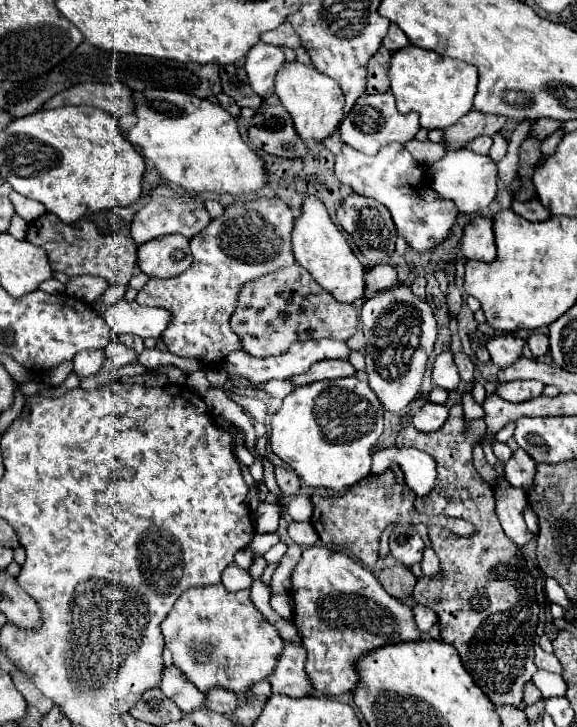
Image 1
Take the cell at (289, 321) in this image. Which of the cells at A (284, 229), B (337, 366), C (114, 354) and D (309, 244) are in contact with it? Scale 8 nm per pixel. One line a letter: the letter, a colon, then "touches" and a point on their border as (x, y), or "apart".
A: touches (238, 295)
B: apart
C: apart
D: touches (320, 285)

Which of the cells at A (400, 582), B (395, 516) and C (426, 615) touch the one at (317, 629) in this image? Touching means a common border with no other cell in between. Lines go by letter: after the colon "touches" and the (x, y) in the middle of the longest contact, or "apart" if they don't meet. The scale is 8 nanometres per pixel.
A: touches (385, 588)
B: touches (359, 561)
C: touches (415, 622)

